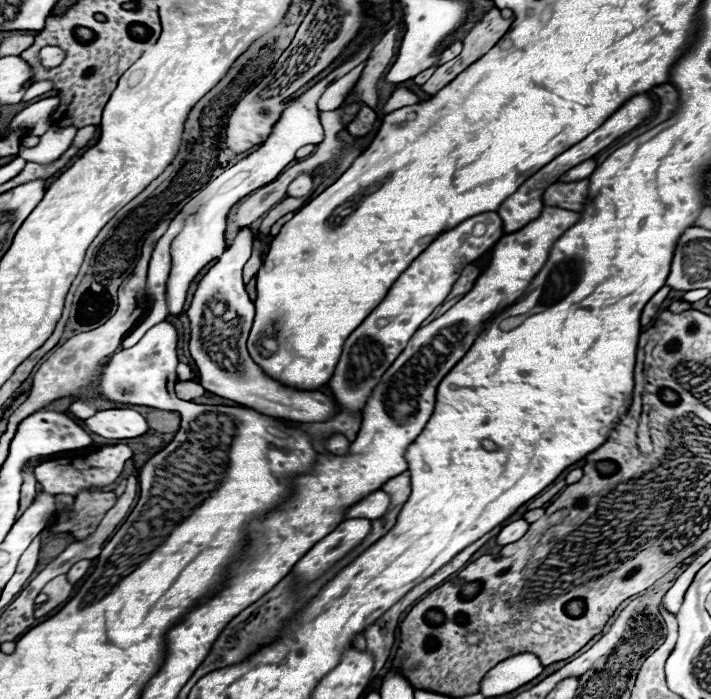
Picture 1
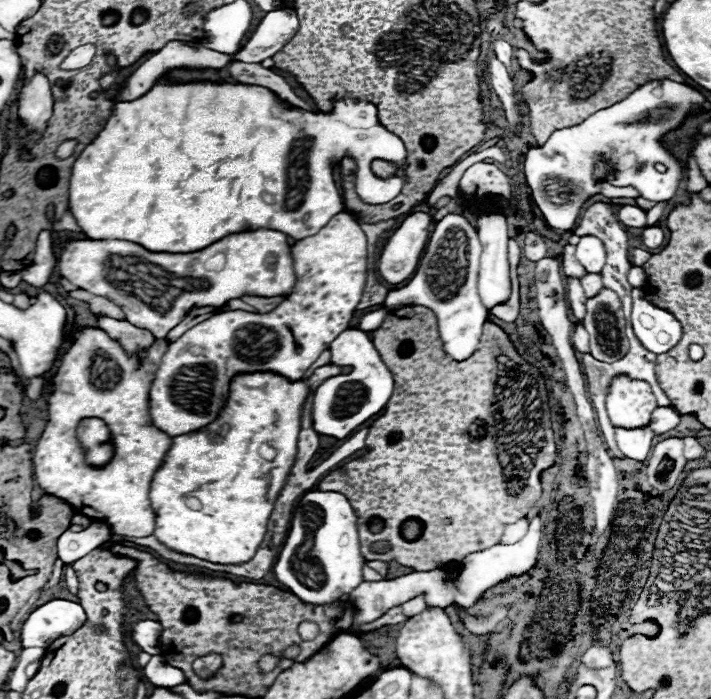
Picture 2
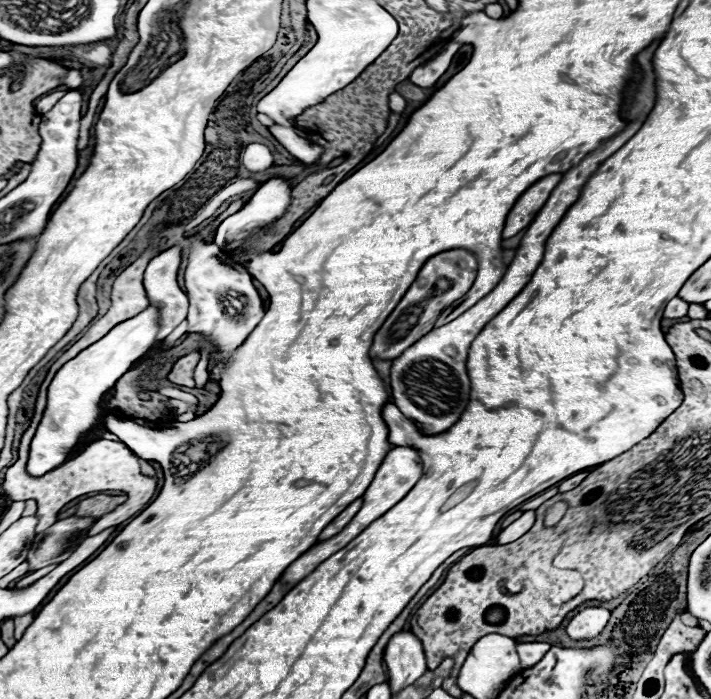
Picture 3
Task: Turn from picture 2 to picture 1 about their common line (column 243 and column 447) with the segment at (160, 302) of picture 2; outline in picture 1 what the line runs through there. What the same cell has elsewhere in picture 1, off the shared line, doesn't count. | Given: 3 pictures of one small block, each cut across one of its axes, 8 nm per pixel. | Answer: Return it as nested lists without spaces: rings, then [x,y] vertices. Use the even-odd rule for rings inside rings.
[[[484,212],[478,216],[468,218],[460,226],[444,232],[438,236],[436,242],[432,242],[410,266],[406,272],[400,274],[400,278],[392,284],[386,298],[378,304],[376,310],[370,312],[370,316],[348,336],[344,344],[344,352],[340,356],[340,362],[334,370],[332,380],[328,382],[328,388],[332,390],[336,402],[344,410],[362,410],[372,388],[378,384],[380,376],[388,370],[388,366],[396,360],[396,356],[406,348],[406,342],[412,338],[412,334],[420,328],[420,324],[432,314],[434,308],[438,308],[446,296],[450,294],[454,282],[458,280],[464,266],[478,260],[482,254],[486,254],[500,238],[502,232],[502,220],[496,216],[496,212]],[[484,222],[488,226],[486,234],[476,238],[472,236],[474,224]]]

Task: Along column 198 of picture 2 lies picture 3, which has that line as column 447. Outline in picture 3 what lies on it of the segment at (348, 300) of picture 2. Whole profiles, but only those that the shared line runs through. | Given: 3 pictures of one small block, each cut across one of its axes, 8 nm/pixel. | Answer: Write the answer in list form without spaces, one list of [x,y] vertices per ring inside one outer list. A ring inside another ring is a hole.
[[[640,120],[628,124],[622,134],[618,134],[612,140],[604,142],[596,152],[586,156],[578,166],[574,166],[572,170],[568,170],[562,176],[560,184],[552,190],[552,196],[548,198],[544,208],[538,212],[536,220],[526,228],[526,234],[522,236],[522,242],[518,246],[518,250],[516,250],[514,260],[506,268],[504,278],[500,280],[500,284],[492,292],[488,292],[488,296],[484,296],[484,300],[478,300],[472,308],[468,308],[468,312],[460,314],[456,320],[452,320],[452,322],[448,322],[448,324],[444,324],[440,328],[434,328],[432,332],[424,334],[424,338],[420,338],[416,344],[412,344],[412,348],[404,350],[404,354],[400,354],[392,362],[392,370],[390,370],[390,398],[392,398],[392,404],[396,404],[398,410],[404,416],[408,416],[412,422],[416,422],[416,426],[424,434],[440,434],[440,432],[448,430],[452,424],[456,424],[456,420],[460,418],[460,414],[464,412],[464,408],[468,404],[470,380],[468,380],[468,374],[466,374],[466,356],[468,356],[468,348],[470,348],[472,340],[530,282],[534,270],[542,262],[544,244],[546,244],[548,236],[552,234],[556,224],[564,218],[568,208],[576,202],[576,198],[580,196],[584,184],[590,180],[590,176],[596,172],[596,168],[600,168],[600,164],[608,156],[612,156],[612,152],[616,152],[620,146],[624,146],[638,132],[640,126],[642,126]],[[436,360],[442,362],[448,368],[444,368],[444,370],[436,368]]]

